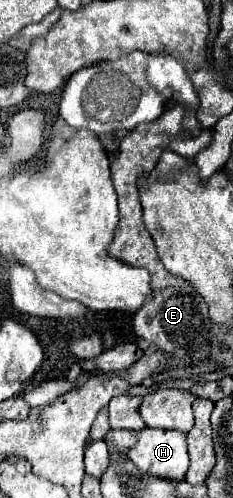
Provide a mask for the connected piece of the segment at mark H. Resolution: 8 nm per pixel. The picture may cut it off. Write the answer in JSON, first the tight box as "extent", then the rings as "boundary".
{"extent":[128,428,188,482],"boundary":[[[144,428],[138,432],[138,444],[128,450],[128,458],[140,472],[148,472],[168,482],[180,482],[188,470],[186,434]]]}

